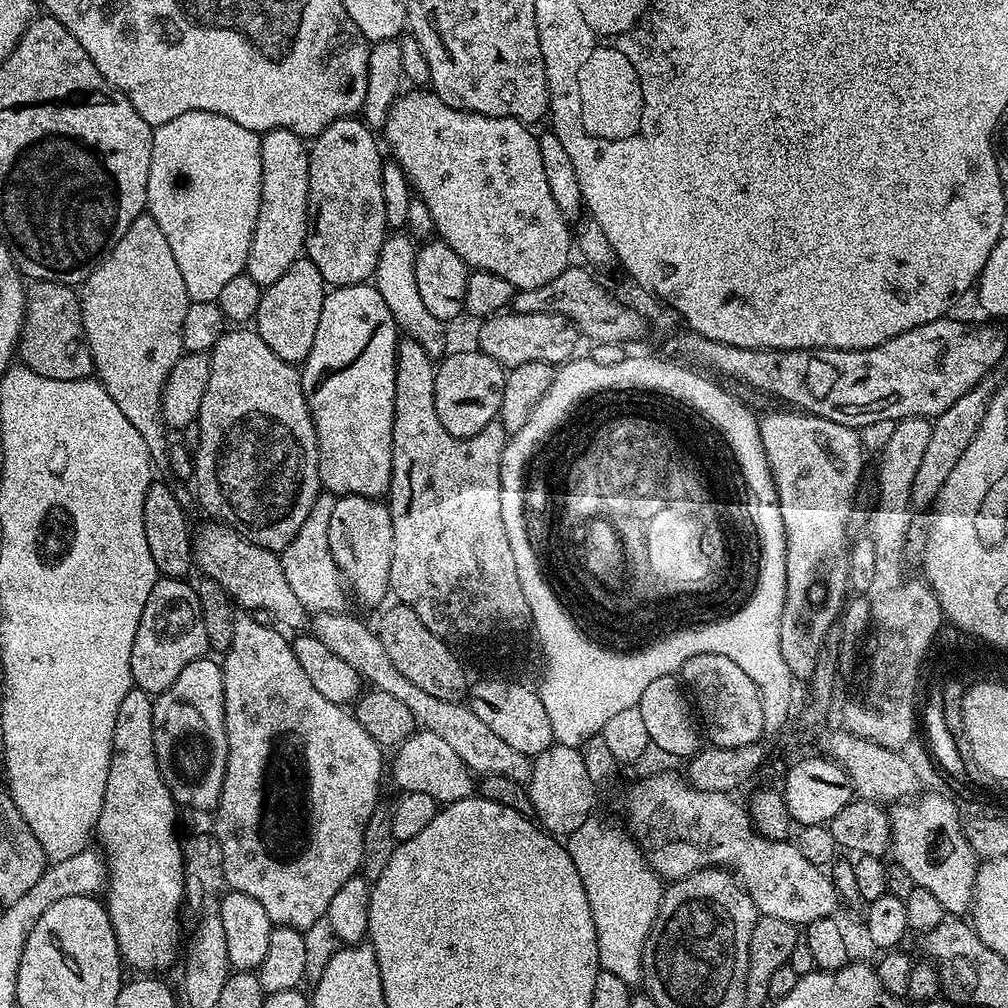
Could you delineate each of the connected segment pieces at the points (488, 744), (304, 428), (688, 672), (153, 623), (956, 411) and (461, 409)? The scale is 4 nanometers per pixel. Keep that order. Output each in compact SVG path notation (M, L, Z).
M318 612L311 617L310 632L317 636L322 646L334 650L342 662L346 662L353 668L363 681L368 680L373 689L377 692L390 694L390 698L398 698L412 712L413 721L423 731L438 734L448 745L457 752L458 758L466 762L466 766L477 777L501 776L502 778L514 778L524 782L531 777L533 761L522 755L514 746L502 742L478 714L474 714L467 703L442 702L442 698L434 698L426 694L419 686L414 686L410 678L405 678L398 671L398 666L390 662L390 654L386 654L386 646L382 646L379 635L372 632L360 620L355 620L349 614L333 614L330 612Z
M236 326L231 330L225 330L222 338L213 346L210 353L210 382L206 382L206 394L202 394L202 406L198 417L198 429L200 428L200 441L194 447L194 495L199 507L209 512L213 521L228 525L236 533L239 533L252 544L269 548L277 554L283 552L284 547L292 541L294 534L306 522L314 502L322 494L320 475L318 474L318 438L312 421L312 411L308 408L308 396L302 386L300 377L301 369L297 365L286 362L262 342L262 338L248 326Z
M700 654L687 660L680 667L678 676L686 685L706 729L707 739L709 736L713 745L742 747L757 743L765 735L758 686L754 686L749 676L736 663L730 662L730 658L722 658L722 654Z
M184 578L157 579L150 598L146 598L146 606L142 606L142 618L138 618L138 630L130 650L133 685L155 698L170 687L190 662L201 659L208 651L206 622L202 622L198 594L191 583Z
M993 370L983 376L966 394L958 398L942 415L937 416L932 422L932 432L928 438L927 447L923 453L921 465L918 466L917 473L914 474L914 483L911 487L911 509L916 512L927 511L936 501L946 478L950 476L954 465L962 456L962 451L974 438L978 426L981 425L982 418L988 409L988 403L992 400L993 394L1000 386L1003 378L998 370Z
M479 350L451 352L435 365L434 410L454 438L470 438L499 417L506 369Z

